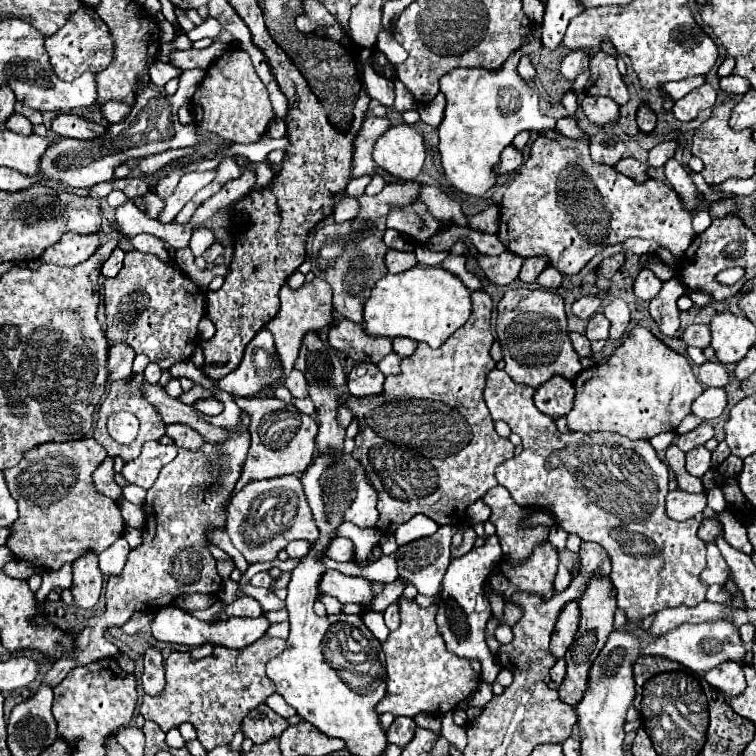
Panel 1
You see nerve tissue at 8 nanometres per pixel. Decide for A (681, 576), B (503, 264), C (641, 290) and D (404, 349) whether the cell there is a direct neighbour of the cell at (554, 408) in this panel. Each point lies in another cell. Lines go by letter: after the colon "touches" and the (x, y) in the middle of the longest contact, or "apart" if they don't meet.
A: touches (539, 409)
B: apart
C: apart
D: apart

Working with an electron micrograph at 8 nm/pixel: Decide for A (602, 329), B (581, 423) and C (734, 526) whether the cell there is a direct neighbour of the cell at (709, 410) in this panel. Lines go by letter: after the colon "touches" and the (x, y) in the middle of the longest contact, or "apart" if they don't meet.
A: apart
B: touches (693, 400)
C: apart

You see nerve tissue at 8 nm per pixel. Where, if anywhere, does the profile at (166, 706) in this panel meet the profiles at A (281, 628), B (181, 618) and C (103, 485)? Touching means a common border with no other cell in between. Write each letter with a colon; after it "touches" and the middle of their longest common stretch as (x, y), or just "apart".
A: touches (275, 637)
B: touches (239, 648)
C: apart

